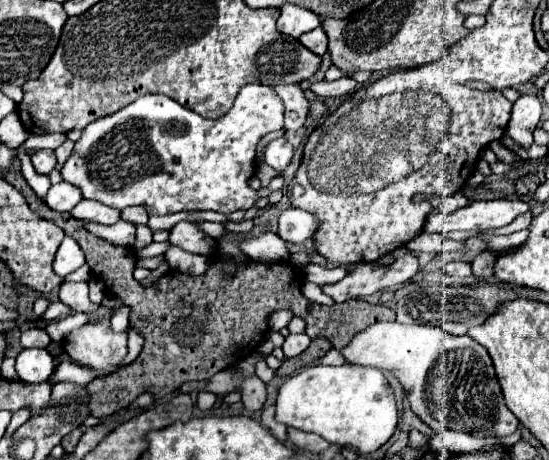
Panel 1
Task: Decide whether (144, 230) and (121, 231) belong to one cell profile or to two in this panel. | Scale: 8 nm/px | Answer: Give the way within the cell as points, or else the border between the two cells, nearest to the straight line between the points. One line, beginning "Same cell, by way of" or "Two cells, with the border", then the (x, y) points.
Two cells, with the border (134, 249), (134, 245), (138, 241), (138, 234), (135, 225)

